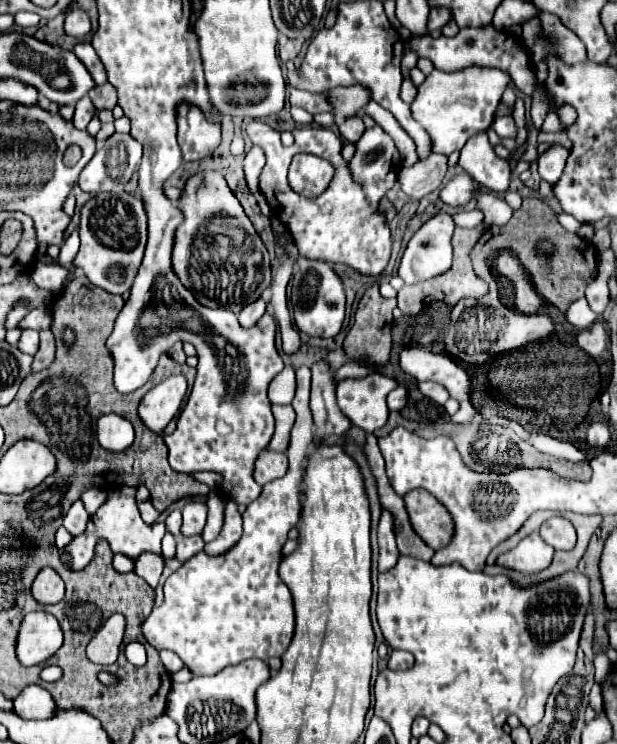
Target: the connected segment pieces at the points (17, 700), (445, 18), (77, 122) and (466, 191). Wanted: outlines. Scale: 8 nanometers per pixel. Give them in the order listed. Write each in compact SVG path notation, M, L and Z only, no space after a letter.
M31 684L13 698L13 708L21 718L37 720L37 718L51 718L55 704L45 688Z
M435 8L435 10L431 10L431 14L429 14L429 30L441 30L449 20L451 20L449 10Z
M85 96L83 100L79 100L79 104L75 106L75 116L73 116L73 126L79 128L79 130L85 130L87 124L91 122L93 114L95 114L95 106L93 102L89 100L89 96Z
M457 176L455 180L451 180L441 188L441 200L447 206L467 204L473 196L475 196L475 190L473 190L473 180L469 176Z

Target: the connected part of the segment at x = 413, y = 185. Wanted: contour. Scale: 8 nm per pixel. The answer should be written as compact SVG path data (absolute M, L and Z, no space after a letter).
M431 154L429 158L415 162L411 168L401 168L399 182L401 182L403 192L409 198L421 200L423 196L437 190L442 184L445 172L447 172L447 161L446 156Z

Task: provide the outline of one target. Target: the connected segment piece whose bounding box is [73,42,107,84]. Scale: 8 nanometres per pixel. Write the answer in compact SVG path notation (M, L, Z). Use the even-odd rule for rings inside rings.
M83 42L83 44L77 44L73 52L75 52L75 56L85 64L85 68L91 72L95 84L105 84L105 80L107 80L107 76L105 76L105 68L103 68L99 56L95 54L93 46L91 46L89 42Z

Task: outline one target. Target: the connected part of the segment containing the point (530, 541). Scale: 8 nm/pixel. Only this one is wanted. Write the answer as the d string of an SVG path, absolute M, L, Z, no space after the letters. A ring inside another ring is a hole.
M533 532L521 540L513 548L513 552L499 556L497 564L517 570L521 574L539 574L545 568L549 568L553 552L555 550L543 542L539 532Z

